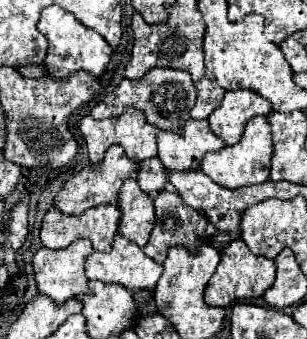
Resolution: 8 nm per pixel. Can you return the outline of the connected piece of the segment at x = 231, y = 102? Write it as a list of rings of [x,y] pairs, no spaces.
[[[230,90],[224,94],[222,104],[210,114],[208,122],[212,132],[224,144],[236,144],[242,136],[246,122],[258,114],[268,114],[272,110],[270,102],[258,98],[252,90]]]

